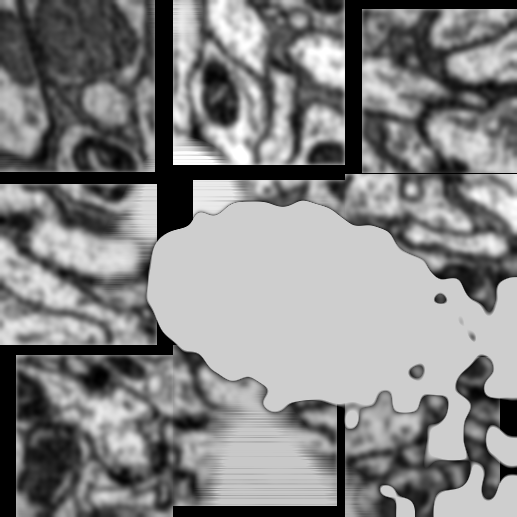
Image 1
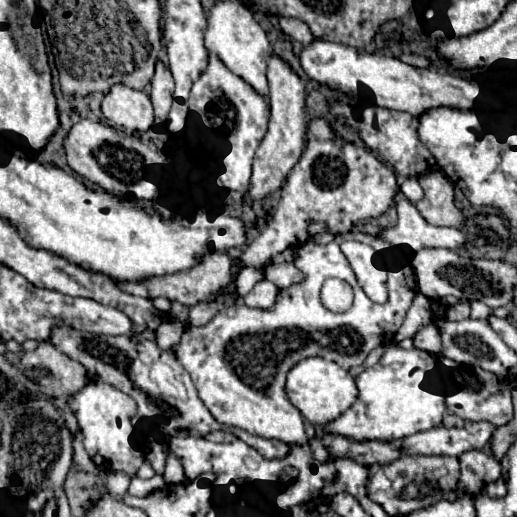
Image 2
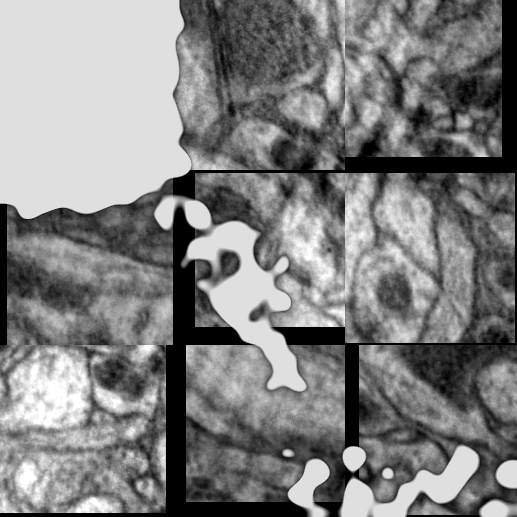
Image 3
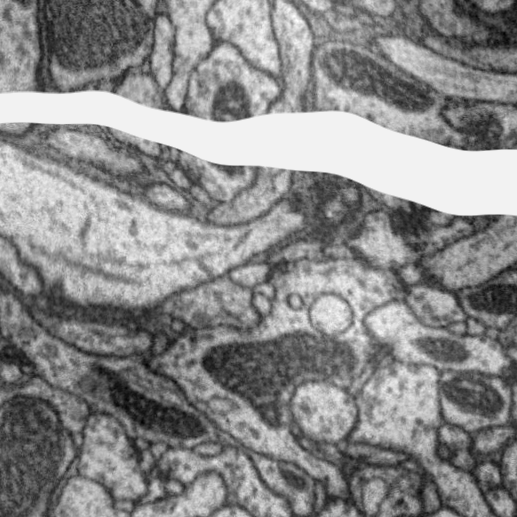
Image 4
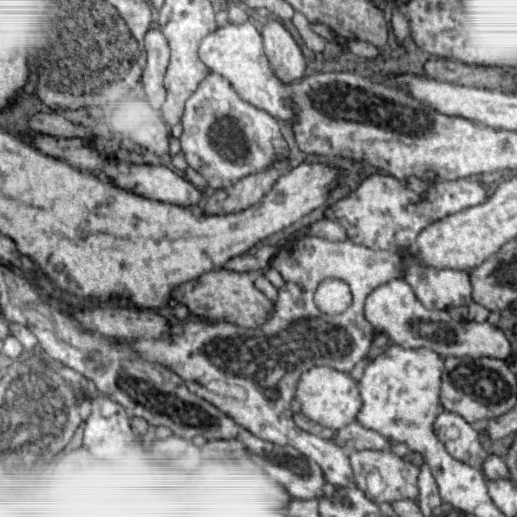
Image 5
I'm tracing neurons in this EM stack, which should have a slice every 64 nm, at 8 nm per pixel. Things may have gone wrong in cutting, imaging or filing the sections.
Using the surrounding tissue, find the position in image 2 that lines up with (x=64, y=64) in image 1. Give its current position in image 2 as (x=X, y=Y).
(x=82, y=65)

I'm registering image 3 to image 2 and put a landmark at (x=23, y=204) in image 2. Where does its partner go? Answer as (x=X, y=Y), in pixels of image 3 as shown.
(x=208, y=360)

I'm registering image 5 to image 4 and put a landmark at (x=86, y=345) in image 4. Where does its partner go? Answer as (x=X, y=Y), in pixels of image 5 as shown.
(x=90, y=323)

